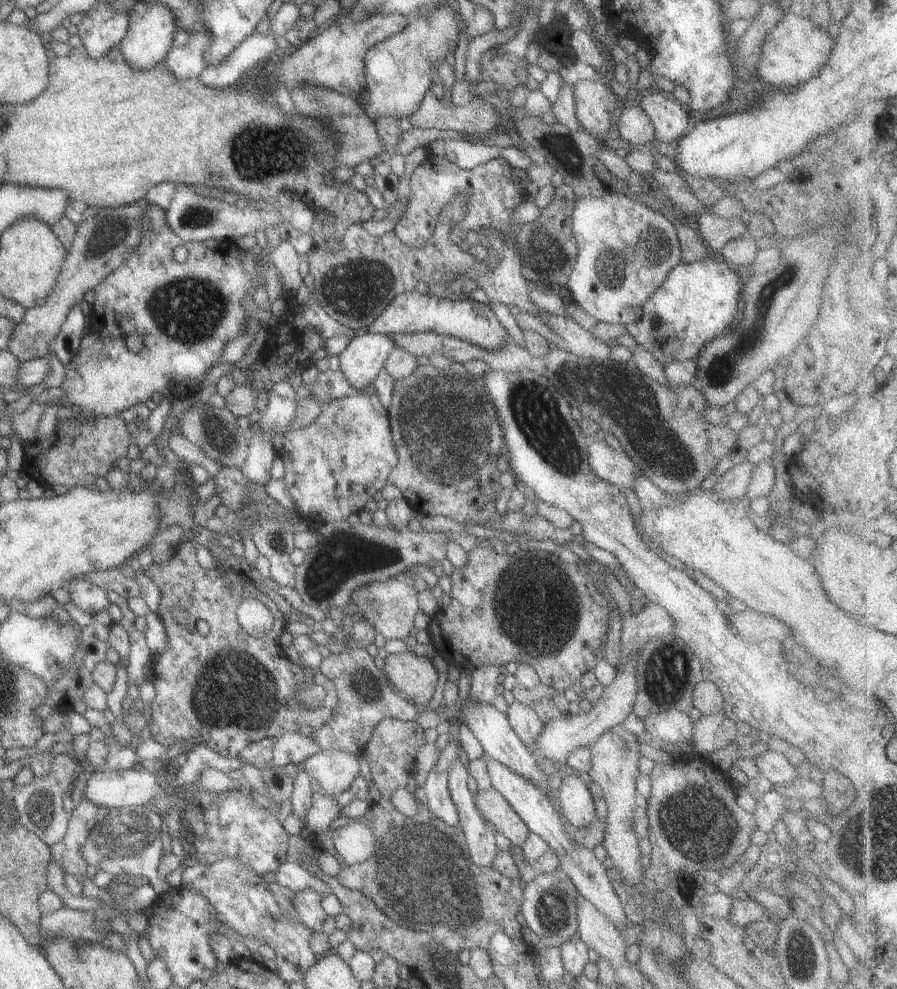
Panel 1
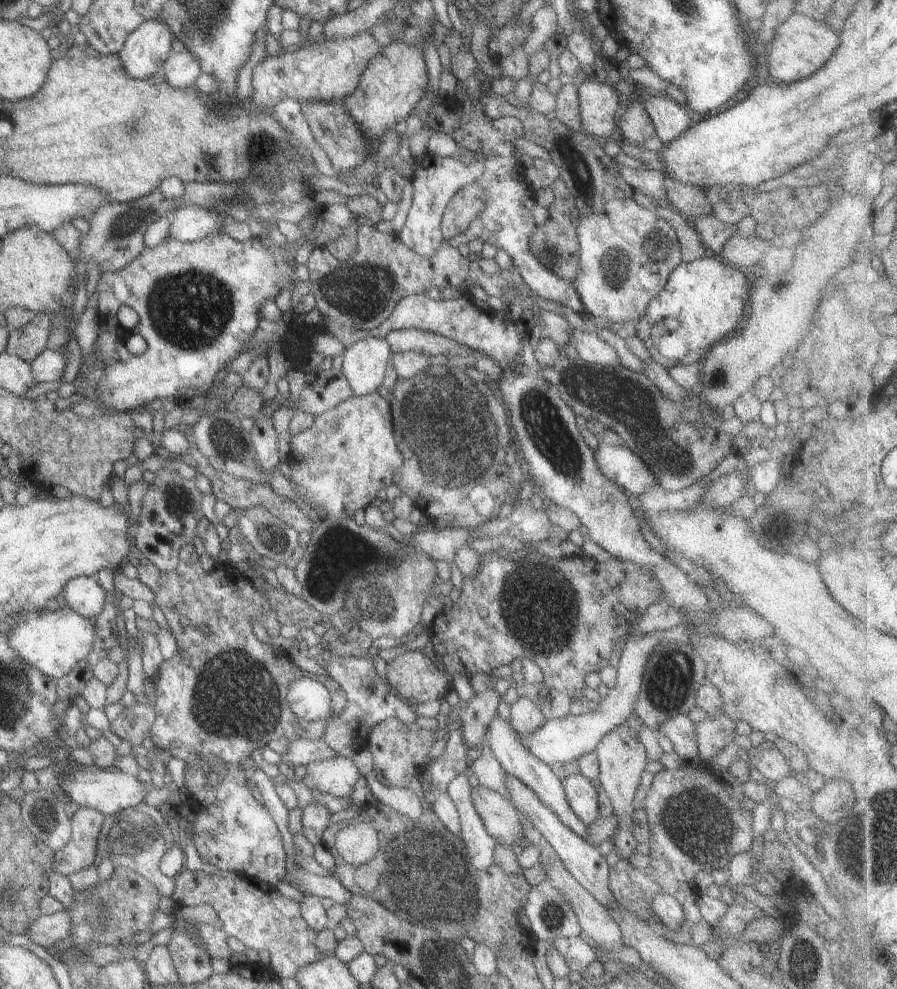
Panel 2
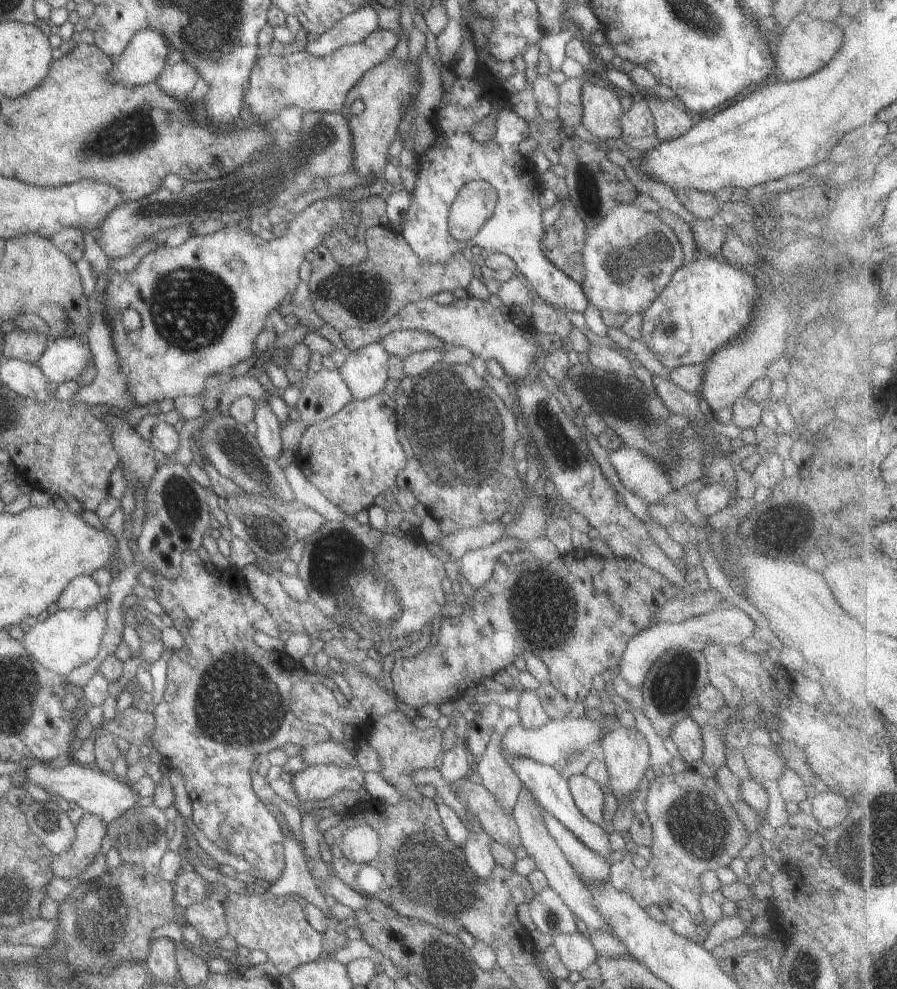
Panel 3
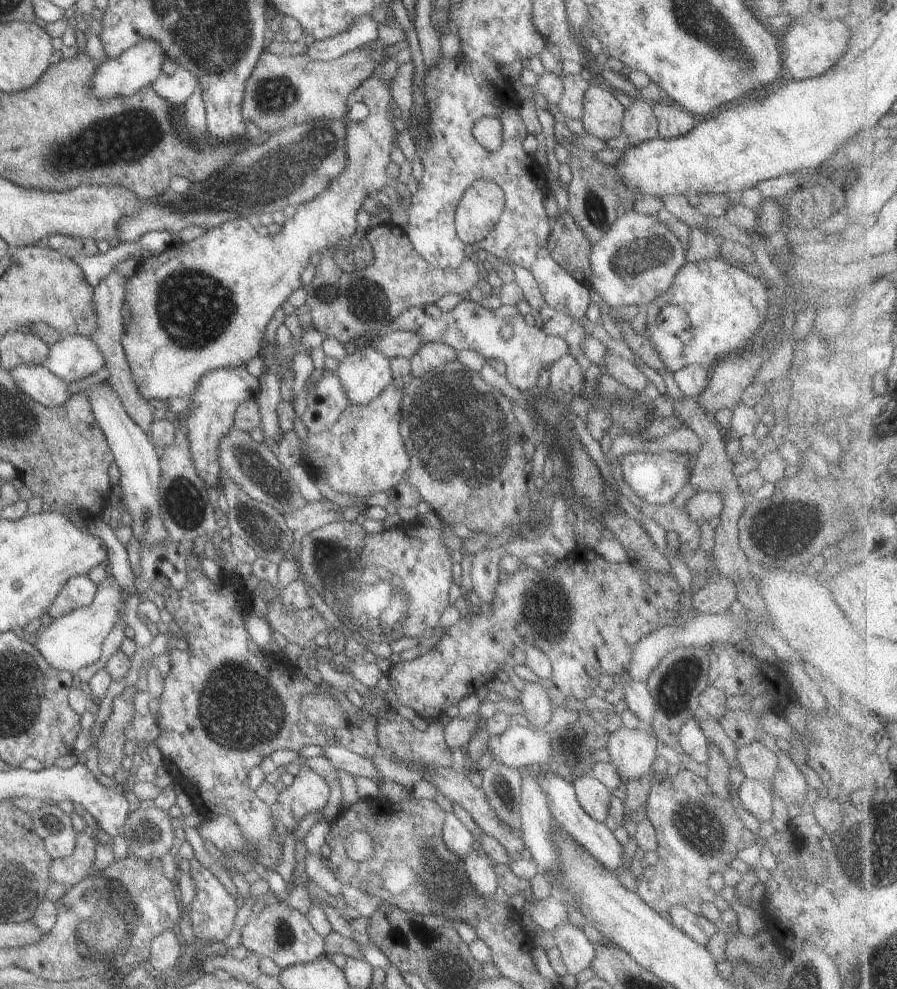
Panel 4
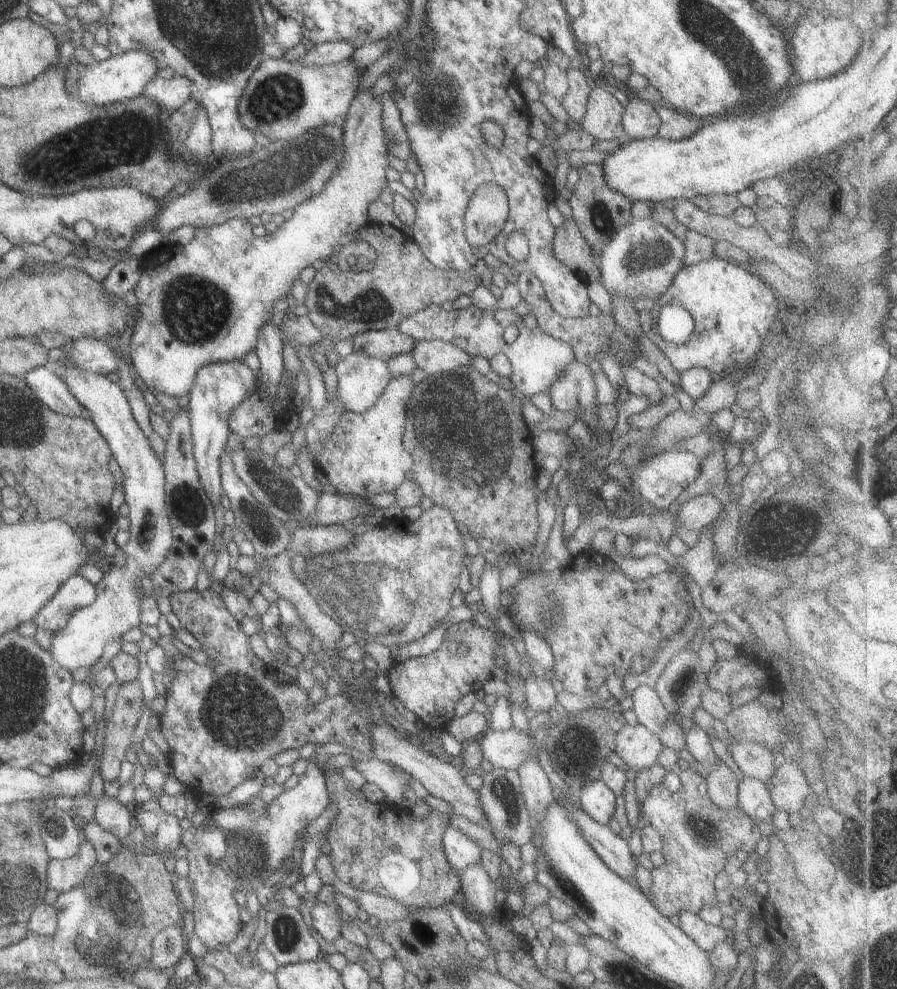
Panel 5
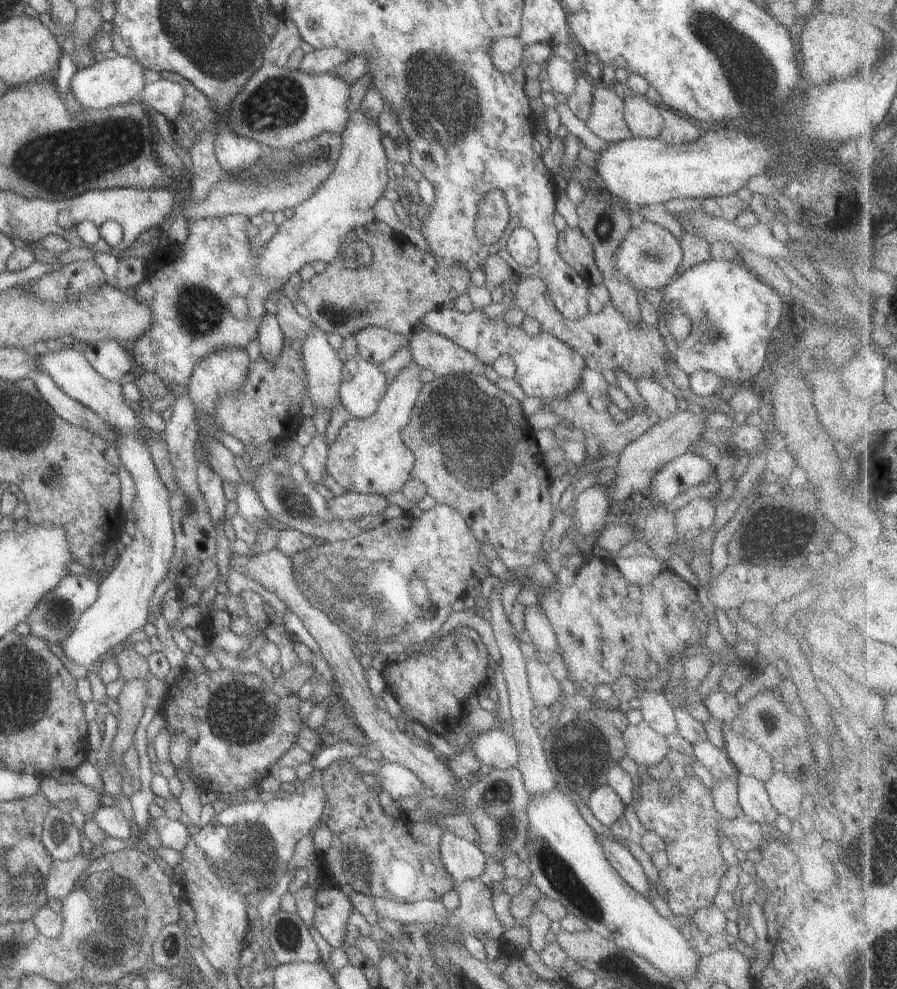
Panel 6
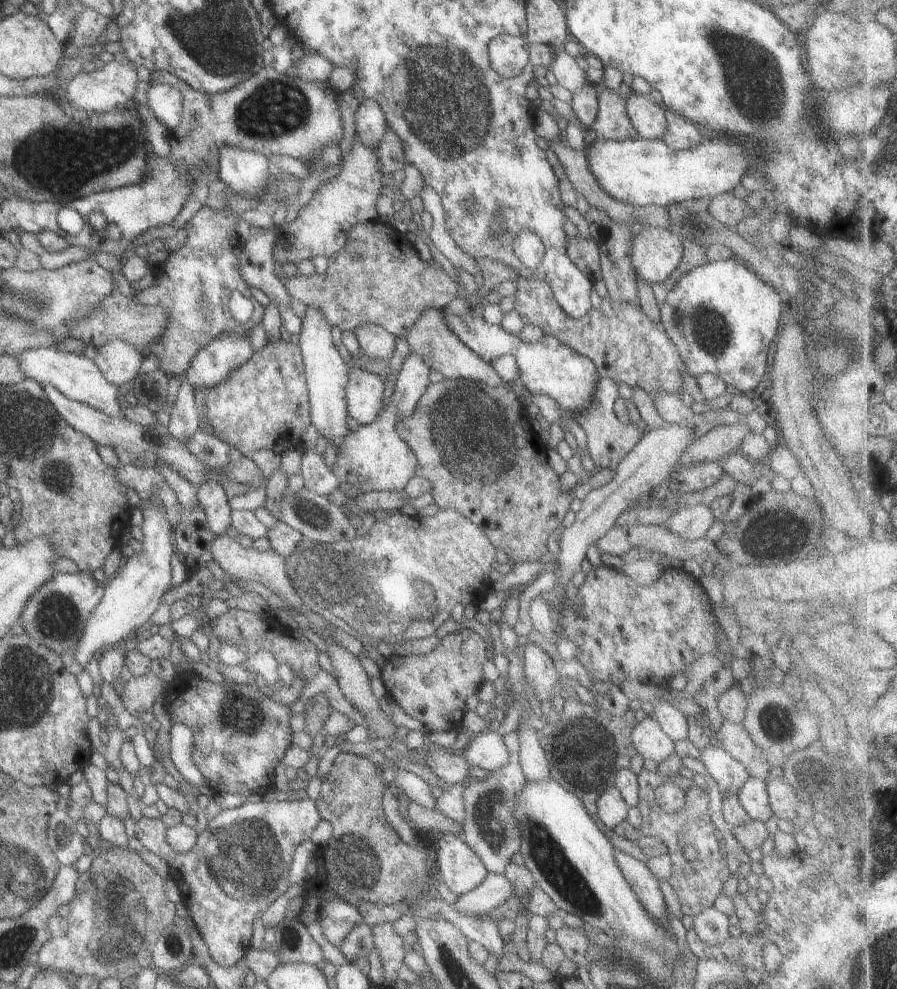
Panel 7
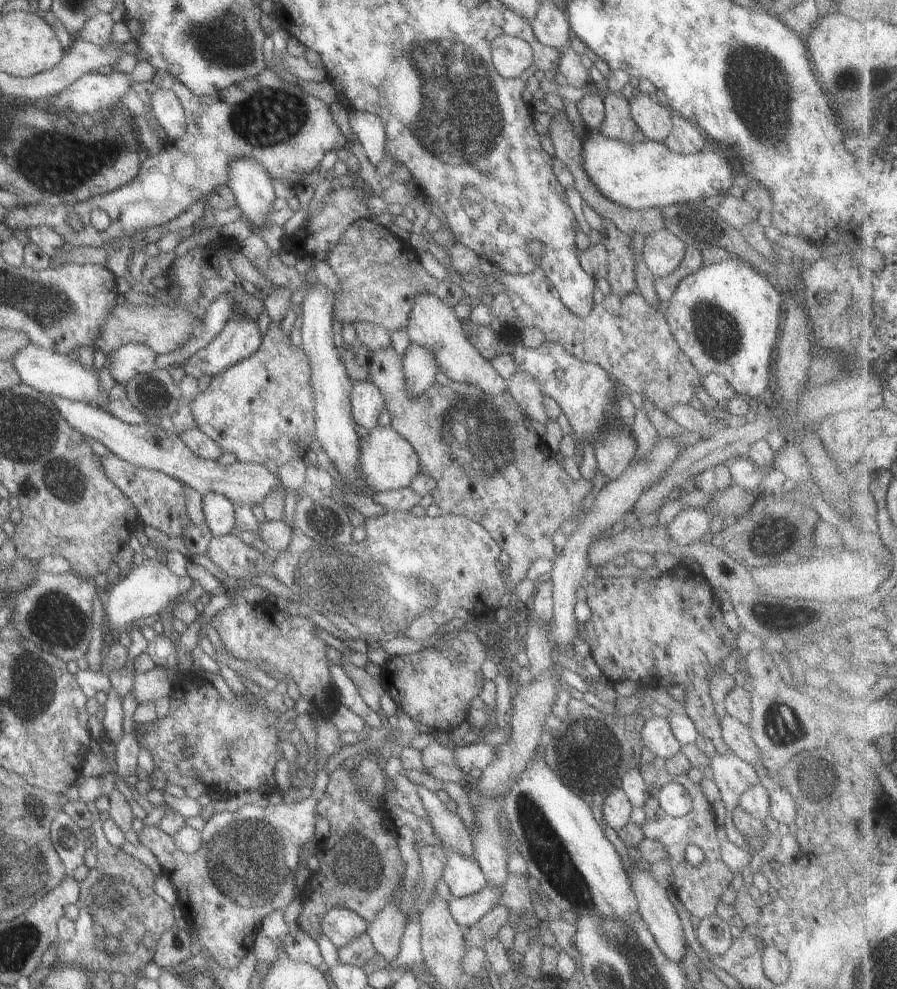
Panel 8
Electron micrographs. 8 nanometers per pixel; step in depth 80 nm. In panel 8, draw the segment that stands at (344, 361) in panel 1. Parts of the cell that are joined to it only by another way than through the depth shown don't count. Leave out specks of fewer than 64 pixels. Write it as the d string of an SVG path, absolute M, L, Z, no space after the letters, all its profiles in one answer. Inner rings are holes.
M352 381L349 404L354 424L369 429L376 426L384 401L377 386L371 382Z

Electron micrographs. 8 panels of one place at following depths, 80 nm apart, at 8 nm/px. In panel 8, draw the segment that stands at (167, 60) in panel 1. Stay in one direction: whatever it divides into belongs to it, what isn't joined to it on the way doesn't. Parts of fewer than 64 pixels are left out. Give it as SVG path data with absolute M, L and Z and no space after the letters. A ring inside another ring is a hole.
M157 87L155 92L149 92L149 100L150 100L150 112L152 116L156 120L157 124L163 128L163 132L166 134L166 140L176 141L180 139L185 132L185 117L182 111L181 103L179 99L167 89L160 89Z

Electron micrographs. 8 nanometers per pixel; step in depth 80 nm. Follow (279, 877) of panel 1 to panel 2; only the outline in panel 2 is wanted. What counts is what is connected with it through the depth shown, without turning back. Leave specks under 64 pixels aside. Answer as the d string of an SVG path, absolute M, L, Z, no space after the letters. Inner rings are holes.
M294 866L288 871L285 869L283 882L295 886L303 894L313 895L320 899L327 897L333 903L345 905L349 902L352 893L350 893L331 872L325 872L323 875L309 873L299 866Z

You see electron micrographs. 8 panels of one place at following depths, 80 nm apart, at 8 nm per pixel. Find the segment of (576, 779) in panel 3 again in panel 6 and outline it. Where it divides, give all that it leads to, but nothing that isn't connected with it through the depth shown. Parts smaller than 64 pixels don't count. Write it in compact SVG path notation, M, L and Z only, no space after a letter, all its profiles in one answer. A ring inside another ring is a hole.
M607 784L594 788L593 792L588 794L586 806L595 820L606 827L613 824L623 814L625 808L621 799Z

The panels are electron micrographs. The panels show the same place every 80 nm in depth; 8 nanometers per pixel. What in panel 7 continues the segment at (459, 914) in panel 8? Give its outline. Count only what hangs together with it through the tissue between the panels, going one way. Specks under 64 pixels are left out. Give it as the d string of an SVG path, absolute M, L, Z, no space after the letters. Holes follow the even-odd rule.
M488 874L484 882L470 892L457 897L451 904L453 910L465 914L485 914L494 910L513 894L513 886L507 882L503 875Z

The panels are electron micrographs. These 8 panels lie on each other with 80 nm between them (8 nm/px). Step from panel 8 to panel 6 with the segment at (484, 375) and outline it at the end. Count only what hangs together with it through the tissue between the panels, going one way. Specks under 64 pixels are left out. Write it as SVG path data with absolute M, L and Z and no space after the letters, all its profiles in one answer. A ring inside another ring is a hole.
M429 329L411 331L407 335L406 348L411 361L433 373L434 377L466 373L484 376L484 365L471 352Z

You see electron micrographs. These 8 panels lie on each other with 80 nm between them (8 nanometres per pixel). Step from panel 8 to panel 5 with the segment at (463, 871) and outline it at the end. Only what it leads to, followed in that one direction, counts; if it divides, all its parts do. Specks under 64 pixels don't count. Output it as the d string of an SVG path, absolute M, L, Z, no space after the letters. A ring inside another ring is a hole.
M447 826L440 839L445 860L457 873L461 874L467 865L481 862L479 855L482 848L457 829Z

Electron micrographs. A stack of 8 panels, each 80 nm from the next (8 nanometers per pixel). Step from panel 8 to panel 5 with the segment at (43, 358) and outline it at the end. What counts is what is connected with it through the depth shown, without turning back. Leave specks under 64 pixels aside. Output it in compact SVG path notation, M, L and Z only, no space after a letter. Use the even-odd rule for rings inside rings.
M53 356L47 362L48 368L65 383L71 396L89 413L94 427L108 444L110 456L113 456L120 468L123 476L122 494L124 498L122 513L130 522L128 541L123 548L120 548L124 554L122 565L110 567L94 585L97 591L94 601L86 607L72 612L69 620L57 632L52 633L53 638L49 642L48 653L60 667L71 671L79 667L91 666L101 656L108 641L119 639L124 632L131 630L131 628L141 627L139 623L139 602L144 594L139 581L142 576L148 577L165 560L171 546L172 534L164 507L165 491L162 464L150 449L150 444L141 432L139 425L133 420L127 399L120 386L106 379L105 375L85 372L77 367L72 367L67 361L57 363L57 358L54 361L52 359Z

